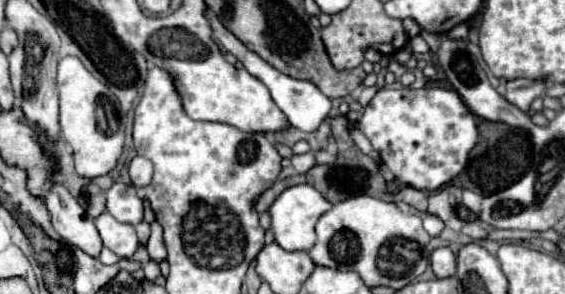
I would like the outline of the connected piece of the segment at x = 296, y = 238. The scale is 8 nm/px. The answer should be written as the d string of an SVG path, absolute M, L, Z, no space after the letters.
M298 184L298 186L284 190L268 210L272 216L272 232L276 236L276 242L284 246L284 250L310 250L316 242L314 226L318 218L330 208L332 204L314 186Z

